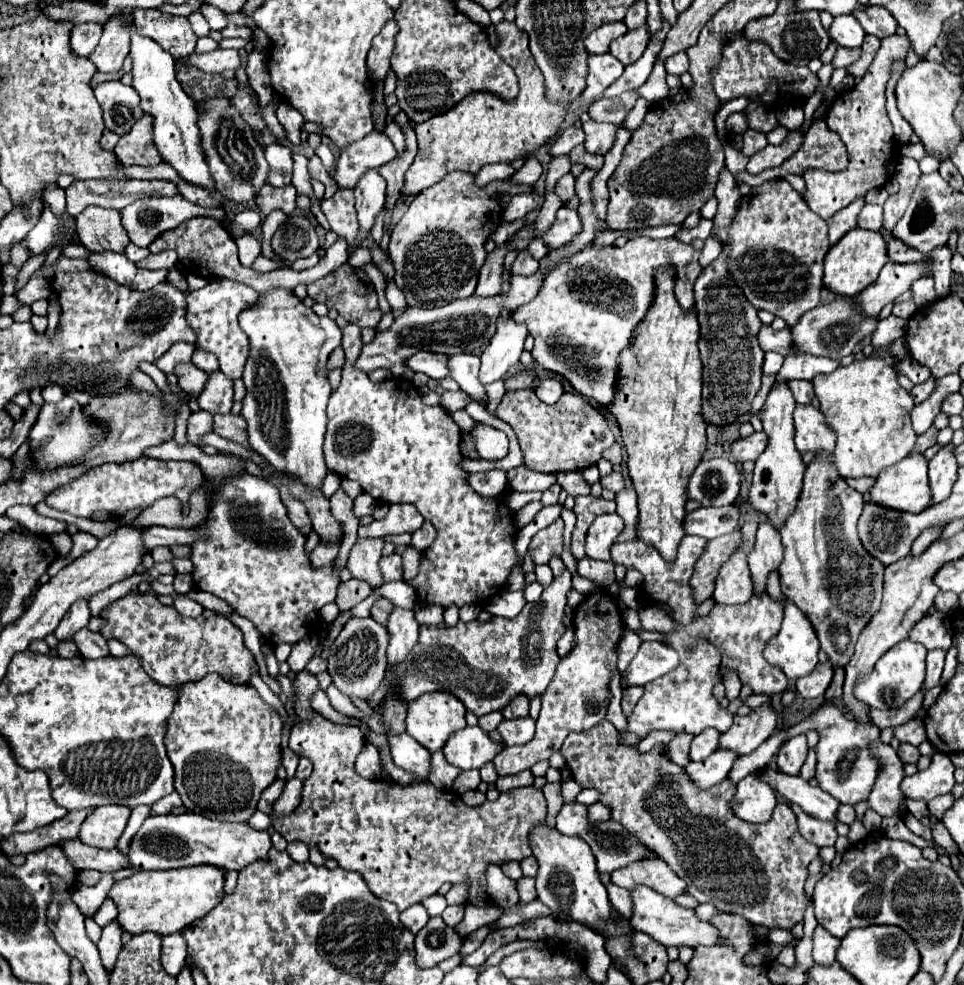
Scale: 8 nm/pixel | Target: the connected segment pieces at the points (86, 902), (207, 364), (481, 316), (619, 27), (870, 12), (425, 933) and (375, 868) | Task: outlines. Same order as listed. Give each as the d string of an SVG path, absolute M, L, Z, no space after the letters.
M102 874L98 884L94 886L84 886L78 882L72 888L72 902L78 906L78 910L84 912L86 918L92 918L102 906L102 902L106 900L106 894L112 888L112 884L114 884L112 874Z
M196 348L194 354L192 354L192 362L202 368L204 372L212 374L218 370L218 358L212 354L212 352L202 352L202 348Z
M586 168L576 178L576 196L580 200L578 216L582 220L582 232L574 238L574 244L566 244L566 248L558 248L558 252L548 252L540 260L540 268L536 274L510 276L510 290L504 294L488 296L488 298L470 296L470 298L454 300L454 302L438 306L438 308L406 308L386 332L378 332L376 338L362 348L356 368L364 370L364 372L372 372L376 368L386 368L394 376L410 380L414 376L414 372L410 368L406 368L404 360L420 350L430 350L430 352L438 352L438 354L460 354L460 352L474 352L478 348L484 348L490 342L490 336L494 334L494 328L496 328L494 324L496 324L496 318L500 316L502 310L516 310L522 304L528 304L530 300L534 300L534 296L542 288L542 280L544 280L546 272L550 272L562 258L570 258L576 252L580 252L584 246L588 246L596 234L610 230L604 220L598 220L598 216L594 216L594 200L590 194L590 182L596 174L598 172Z
M612 22L612 24L604 24L598 30L590 32L590 36L584 40L584 48L588 54L606 54L608 46L612 40L624 36L626 24L624 22Z
M866 6L864 10L856 10L854 18L860 22L860 26L866 30L866 34L872 34L876 38L886 38L896 34L896 20L890 16L890 12L886 12L886 8L878 8L878 6Z
M432 918L414 938L414 962L418 968L438 966L442 960L458 954L462 938L442 918Z
M314 710L300 714L300 718L302 722L296 724L290 732L290 750L298 752L304 758L310 758L314 764L312 776L304 780L300 804L288 816L272 816L272 806L284 790L284 780L276 780L274 784L270 784L270 788L262 792L258 810L272 818L272 828L280 832L286 842L300 840L308 848L318 848L324 858L334 858L344 870L360 872L374 896L396 904L398 910L406 910L408 906L433 895L446 882L450 882L452 886L468 882L470 904L482 908L492 904L486 894L488 864L502 866L504 862L512 860L520 862L532 854L528 846L528 832L532 830L532 826L546 820L548 812L542 790L534 786L514 788L500 794L500 798L494 802L470 808L460 800L460 794L442 792L430 782L400 786L382 778L366 780L354 770L356 756L364 746L364 736L356 726L334 724Z

